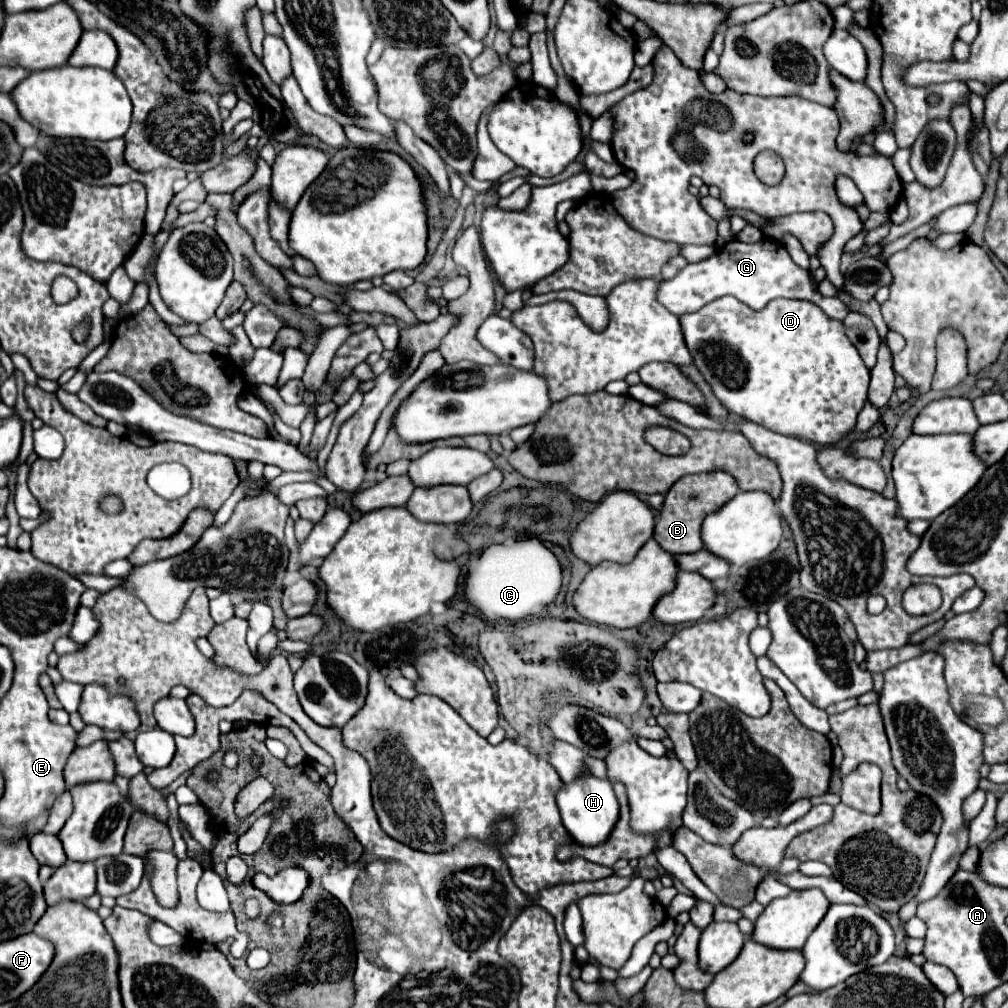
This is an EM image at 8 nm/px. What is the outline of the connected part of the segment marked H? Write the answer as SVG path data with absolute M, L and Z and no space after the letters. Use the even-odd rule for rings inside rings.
M594 775L580 777L580 781L564 783L564 787L556 795L558 809L562 815L562 823L572 833L574 841L586 847L596 847L608 841L610 833L614 831L618 819L620 819L620 805L614 795L612 783L608 779L598 779Z

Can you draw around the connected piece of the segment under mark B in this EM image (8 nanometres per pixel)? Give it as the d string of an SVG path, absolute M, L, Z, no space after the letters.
M712 471L712 473L698 473L698 475L686 475L680 481L672 485L672 489L666 493L664 505L658 513L656 527L654 527L654 539L662 549L666 549L672 555L678 553L694 553L702 549L700 541L700 523L702 519L720 509L726 501L730 501L738 493L738 485L732 475L724 471Z

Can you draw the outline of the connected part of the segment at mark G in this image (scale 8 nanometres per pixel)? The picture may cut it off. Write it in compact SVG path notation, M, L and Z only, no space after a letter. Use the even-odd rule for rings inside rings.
M762 239L758 243L742 243L742 241L730 241L726 243L716 255L700 261L700 263L690 263L686 265L674 279L662 281L658 289L658 301L672 311L674 315L686 315L694 313L706 303L732 295L746 303L750 309L764 309L772 299L786 297L786 299L804 299L804 301L814 301L828 317L844 321L848 315L848 307L836 299L836 297L824 297L812 289L810 275L806 269L798 267L790 253L784 249L782 243L772 241L772 239Z

